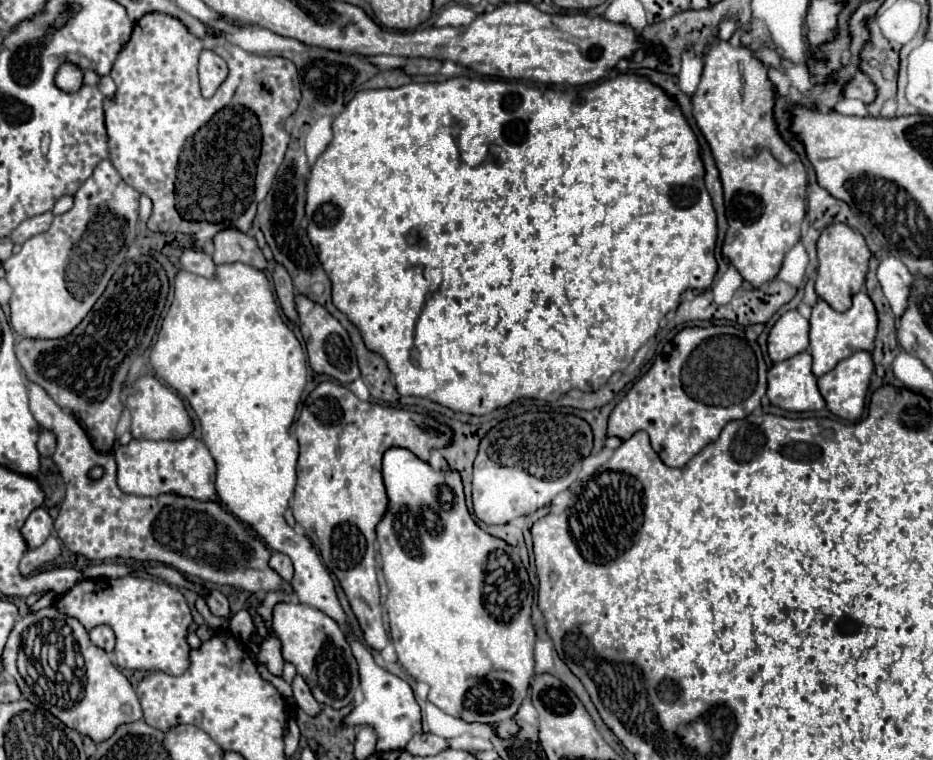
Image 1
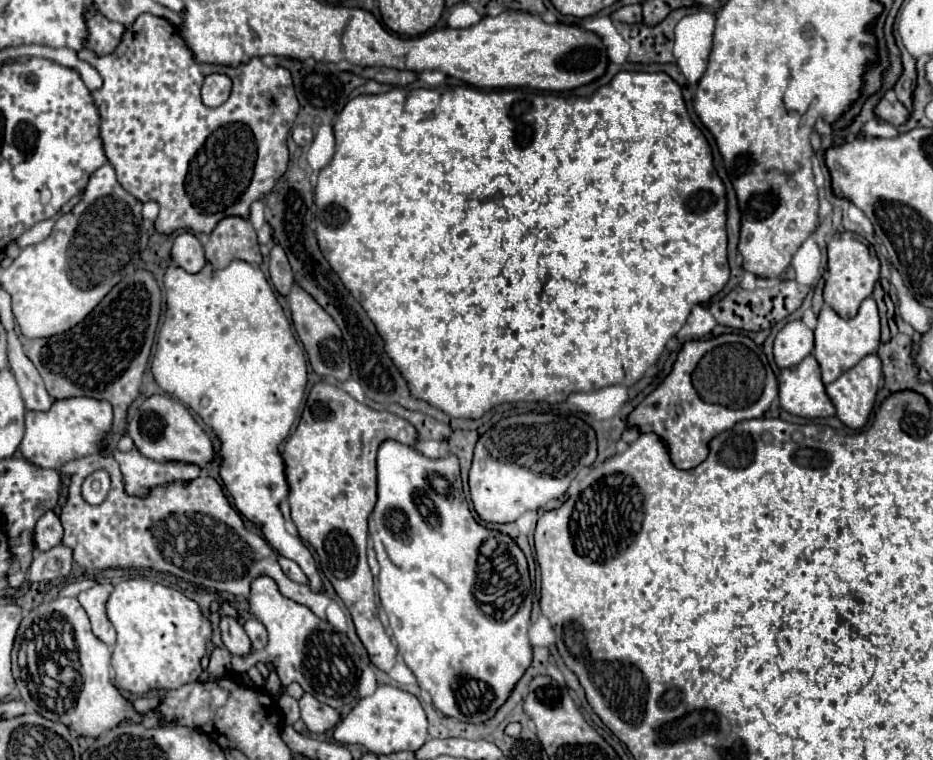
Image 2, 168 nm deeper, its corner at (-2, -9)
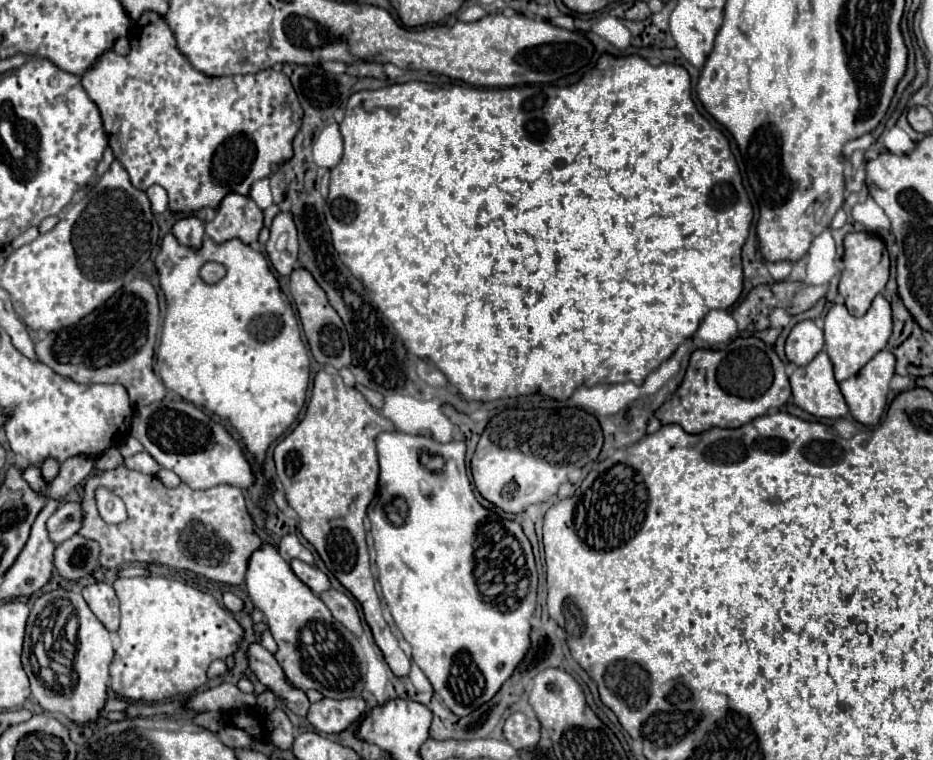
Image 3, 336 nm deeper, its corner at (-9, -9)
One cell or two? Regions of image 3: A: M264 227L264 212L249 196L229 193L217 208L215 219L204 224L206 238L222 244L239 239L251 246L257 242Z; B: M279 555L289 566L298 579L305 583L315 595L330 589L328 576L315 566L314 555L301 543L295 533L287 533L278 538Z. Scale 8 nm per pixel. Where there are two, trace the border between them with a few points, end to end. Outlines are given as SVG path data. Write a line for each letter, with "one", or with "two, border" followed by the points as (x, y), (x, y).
A: one
B: two, border (289, 562), (292, 558), (298, 558), (314, 566)

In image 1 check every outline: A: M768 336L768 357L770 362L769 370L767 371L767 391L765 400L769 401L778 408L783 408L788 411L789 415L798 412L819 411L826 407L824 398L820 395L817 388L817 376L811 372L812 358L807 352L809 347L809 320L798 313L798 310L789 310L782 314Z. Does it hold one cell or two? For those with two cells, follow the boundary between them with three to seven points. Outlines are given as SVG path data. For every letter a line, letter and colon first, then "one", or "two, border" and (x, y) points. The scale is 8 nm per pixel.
A: two, border (806, 351), (800, 351), (786, 359), (770, 364)

